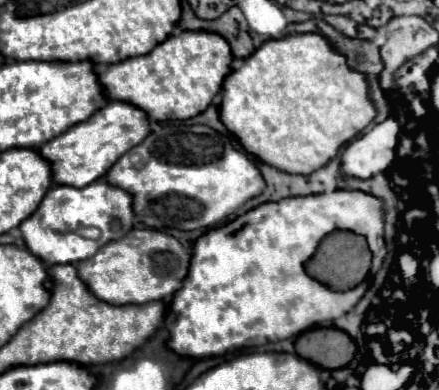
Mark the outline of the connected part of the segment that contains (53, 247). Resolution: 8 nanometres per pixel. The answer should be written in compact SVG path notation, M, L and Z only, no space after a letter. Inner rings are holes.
M105 179L93 181L81 189L69 185L53 185L43 197L37 211L29 219L25 219L19 229L23 231L27 249L45 265L79 263L95 255L95 251L99 251L99 247L107 245L109 241L123 239L123 235L133 229L135 211L131 203L133 199L129 191L123 191L121 187L115 187ZM83 229L97 229L99 237L87 239L83 235Z

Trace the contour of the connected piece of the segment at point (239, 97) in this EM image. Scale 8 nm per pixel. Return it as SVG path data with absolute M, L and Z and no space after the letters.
M295 33L263 43L253 55L249 55L243 67L235 69L225 79L223 89L219 113L225 127L239 137L249 153L279 171L297 175L309 175L311 171L325 167L337 155L341 145L355 139L377 115L375 103L369 97L367 75L353 71L347 65L347 57L319 33Z

